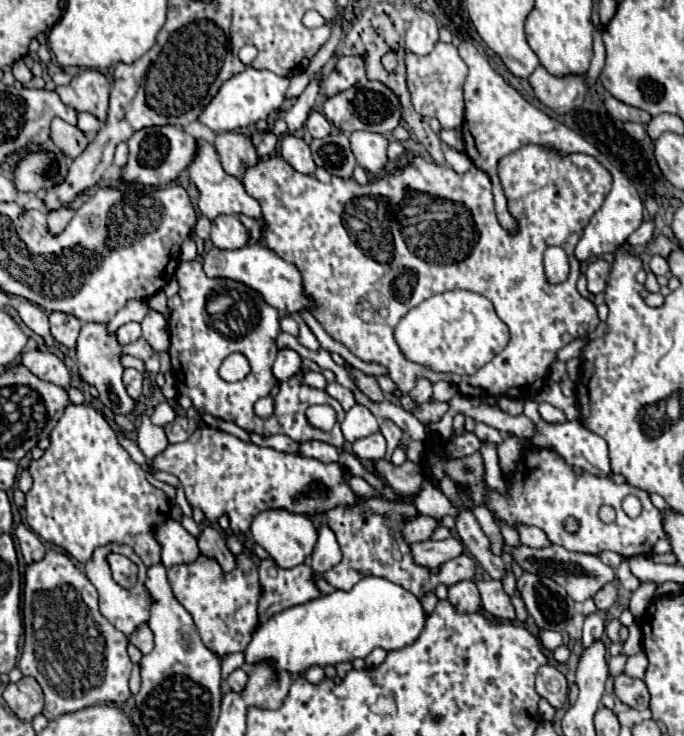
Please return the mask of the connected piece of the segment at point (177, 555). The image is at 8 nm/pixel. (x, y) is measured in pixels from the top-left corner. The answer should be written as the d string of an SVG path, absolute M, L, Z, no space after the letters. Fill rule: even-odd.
M168 519L156 529L156 539L162 545L162 563L166 569L196 561L200 557L198 541L178 523Z

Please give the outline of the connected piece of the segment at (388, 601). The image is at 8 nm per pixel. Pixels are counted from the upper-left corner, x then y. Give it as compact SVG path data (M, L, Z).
M364 577L350 591L338 589L276 613L254 631L244 655L248 665L270 659L278 671L300 675L312 665L326 667L356 657L364 659L376 647L384 651L404 649L420 637L424 623L426 613L418 597L382 577Z

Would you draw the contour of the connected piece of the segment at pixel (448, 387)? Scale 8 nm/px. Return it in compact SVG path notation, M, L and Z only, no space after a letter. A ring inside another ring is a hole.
M444 381L434 383L434 401L450 401L456 393L458 389L452 383L444 383Z

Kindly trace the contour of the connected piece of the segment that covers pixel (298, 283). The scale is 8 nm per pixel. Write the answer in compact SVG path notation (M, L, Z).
M260 243L244 245L242 249L234 249L234 251L224 251L216 247L210 249L204 255L204 273L208 277L226 277L244 283L246 287L258 291L264 297L264 301L278 311L298 313L300 309L310 307L310 299L306 299L302 293L302 279L298 269L292 263L282 261L274 251L270 251Z

